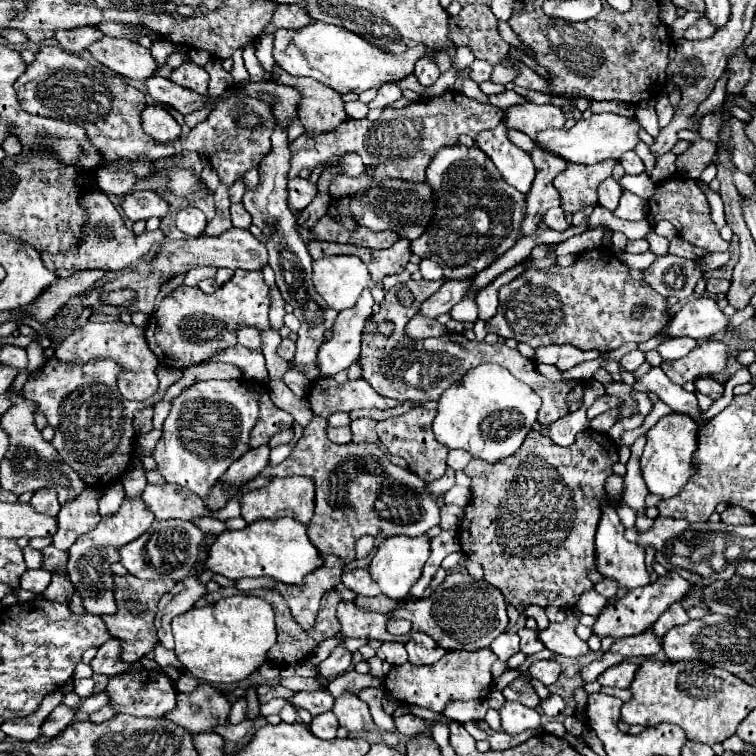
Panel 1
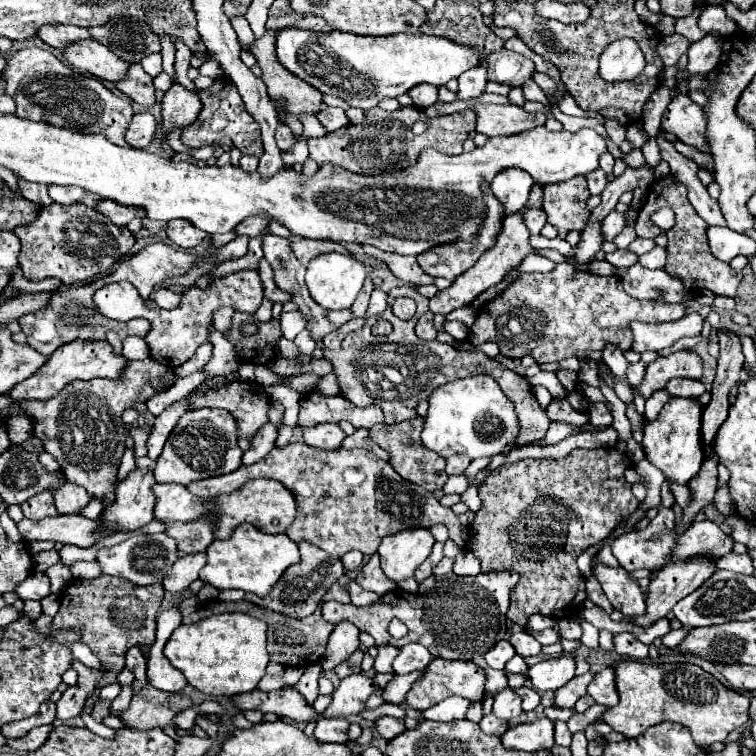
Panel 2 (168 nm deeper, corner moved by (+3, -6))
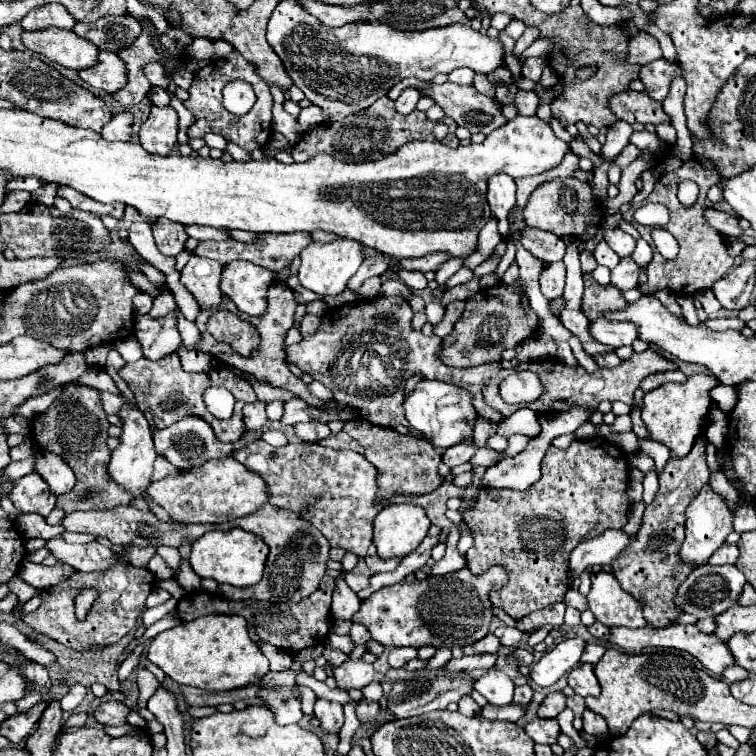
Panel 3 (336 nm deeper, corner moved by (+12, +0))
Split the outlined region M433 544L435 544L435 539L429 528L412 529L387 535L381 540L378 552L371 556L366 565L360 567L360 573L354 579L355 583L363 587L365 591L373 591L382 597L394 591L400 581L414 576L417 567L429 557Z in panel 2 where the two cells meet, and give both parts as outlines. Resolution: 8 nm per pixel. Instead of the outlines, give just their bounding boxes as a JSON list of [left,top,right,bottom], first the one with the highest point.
[[378,528,435,585],[355,552,396,597]]

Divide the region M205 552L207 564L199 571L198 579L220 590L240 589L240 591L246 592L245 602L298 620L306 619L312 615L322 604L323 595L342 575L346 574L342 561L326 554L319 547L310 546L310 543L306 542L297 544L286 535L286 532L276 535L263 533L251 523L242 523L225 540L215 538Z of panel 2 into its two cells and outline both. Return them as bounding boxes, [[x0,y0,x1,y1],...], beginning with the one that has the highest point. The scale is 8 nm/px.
[[198,523,301,596],[245,542,346,620]]

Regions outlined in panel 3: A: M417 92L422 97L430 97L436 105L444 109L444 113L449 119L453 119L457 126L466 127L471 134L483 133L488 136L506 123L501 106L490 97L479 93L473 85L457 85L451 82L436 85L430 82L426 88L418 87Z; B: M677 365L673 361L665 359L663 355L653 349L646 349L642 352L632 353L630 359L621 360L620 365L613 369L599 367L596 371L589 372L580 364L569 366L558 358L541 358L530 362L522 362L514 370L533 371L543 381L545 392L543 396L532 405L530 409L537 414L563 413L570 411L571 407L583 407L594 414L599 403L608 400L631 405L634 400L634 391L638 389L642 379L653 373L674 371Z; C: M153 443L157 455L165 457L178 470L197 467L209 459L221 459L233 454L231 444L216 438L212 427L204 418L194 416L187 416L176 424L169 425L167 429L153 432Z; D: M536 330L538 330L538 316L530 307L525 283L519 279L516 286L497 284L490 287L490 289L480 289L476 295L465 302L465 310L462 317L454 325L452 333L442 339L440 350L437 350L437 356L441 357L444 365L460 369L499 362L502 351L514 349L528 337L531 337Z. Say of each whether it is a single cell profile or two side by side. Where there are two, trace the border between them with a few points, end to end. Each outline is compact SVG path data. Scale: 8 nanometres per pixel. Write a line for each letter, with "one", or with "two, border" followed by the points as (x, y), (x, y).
A: one
B: one
C: one
D: one

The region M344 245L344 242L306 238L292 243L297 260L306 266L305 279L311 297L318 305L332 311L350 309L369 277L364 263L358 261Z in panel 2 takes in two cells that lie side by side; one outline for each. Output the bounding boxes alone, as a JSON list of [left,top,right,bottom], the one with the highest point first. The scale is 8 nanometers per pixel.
[[292,238,354,266],[306,253,368,311]]

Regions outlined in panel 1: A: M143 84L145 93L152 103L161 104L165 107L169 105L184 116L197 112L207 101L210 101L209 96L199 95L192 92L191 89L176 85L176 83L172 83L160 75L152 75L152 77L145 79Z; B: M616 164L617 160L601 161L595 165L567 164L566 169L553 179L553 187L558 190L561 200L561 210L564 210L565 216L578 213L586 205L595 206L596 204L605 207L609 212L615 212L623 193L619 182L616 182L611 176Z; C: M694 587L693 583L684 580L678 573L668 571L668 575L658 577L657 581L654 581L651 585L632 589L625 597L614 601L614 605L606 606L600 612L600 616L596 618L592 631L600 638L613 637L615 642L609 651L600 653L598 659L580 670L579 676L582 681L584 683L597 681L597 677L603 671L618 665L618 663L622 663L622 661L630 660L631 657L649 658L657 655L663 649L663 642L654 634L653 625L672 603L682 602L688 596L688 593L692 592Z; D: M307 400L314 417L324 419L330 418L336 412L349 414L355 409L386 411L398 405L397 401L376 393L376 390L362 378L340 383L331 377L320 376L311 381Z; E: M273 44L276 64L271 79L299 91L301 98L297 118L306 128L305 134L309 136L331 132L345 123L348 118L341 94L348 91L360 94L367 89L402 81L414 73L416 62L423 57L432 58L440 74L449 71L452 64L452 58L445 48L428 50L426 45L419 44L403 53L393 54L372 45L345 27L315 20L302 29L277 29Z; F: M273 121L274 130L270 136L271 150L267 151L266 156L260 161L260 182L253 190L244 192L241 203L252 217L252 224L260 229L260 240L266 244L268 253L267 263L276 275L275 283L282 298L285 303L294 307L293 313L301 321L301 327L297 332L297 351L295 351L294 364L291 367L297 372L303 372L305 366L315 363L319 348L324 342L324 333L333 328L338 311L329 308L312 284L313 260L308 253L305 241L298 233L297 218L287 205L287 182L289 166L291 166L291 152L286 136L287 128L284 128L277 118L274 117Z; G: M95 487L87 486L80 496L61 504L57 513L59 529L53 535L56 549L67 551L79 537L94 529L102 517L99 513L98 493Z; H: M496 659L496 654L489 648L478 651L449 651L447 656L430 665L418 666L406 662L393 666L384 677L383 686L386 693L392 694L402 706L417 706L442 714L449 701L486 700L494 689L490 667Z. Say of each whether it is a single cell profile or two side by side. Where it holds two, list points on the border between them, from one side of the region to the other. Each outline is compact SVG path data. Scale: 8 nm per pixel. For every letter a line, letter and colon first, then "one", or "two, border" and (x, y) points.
A: one
B: two, border (610, 176), (596, 189), (597, 203)
C: two, border (651, 628), (631, 636), (622, 636), (615, 640)
D: one
E: two, border (276, 64), (295, 76), (305, 76), (320, 80), (340, 94)
F: one
G: one
H: one

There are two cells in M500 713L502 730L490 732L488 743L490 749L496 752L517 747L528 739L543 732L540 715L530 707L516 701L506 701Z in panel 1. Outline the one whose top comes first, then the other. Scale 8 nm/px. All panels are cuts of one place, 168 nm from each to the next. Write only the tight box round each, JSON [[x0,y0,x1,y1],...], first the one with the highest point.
[[500,701,541,736],[488,726,543,752]]

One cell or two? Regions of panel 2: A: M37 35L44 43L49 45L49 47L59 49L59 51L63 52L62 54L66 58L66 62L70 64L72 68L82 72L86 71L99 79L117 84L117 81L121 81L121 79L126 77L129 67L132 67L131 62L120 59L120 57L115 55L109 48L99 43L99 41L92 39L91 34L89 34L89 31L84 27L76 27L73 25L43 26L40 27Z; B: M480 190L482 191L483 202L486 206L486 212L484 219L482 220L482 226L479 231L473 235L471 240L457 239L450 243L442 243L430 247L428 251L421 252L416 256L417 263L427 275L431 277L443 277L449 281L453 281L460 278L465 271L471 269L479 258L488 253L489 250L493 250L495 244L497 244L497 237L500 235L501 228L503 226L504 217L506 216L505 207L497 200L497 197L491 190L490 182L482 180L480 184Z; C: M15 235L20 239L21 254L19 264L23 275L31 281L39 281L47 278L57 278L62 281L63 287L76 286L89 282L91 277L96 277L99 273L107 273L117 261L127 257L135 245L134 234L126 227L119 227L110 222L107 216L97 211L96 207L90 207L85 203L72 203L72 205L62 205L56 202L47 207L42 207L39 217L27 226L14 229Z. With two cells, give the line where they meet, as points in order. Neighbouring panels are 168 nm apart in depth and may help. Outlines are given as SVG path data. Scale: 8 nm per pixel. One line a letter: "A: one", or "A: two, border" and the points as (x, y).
A: two, border (90, 38), (73, 42), (63, 52)
B: one
C: one

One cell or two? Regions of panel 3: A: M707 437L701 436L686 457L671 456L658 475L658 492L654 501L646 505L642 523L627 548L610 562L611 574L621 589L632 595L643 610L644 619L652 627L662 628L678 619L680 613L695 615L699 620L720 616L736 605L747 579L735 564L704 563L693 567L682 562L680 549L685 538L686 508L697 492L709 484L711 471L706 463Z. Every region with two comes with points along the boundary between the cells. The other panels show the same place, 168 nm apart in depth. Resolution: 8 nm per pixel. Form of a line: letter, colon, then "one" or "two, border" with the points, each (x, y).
A: two, border (694, 567), (676, 592), (674, 601), (683, 611)

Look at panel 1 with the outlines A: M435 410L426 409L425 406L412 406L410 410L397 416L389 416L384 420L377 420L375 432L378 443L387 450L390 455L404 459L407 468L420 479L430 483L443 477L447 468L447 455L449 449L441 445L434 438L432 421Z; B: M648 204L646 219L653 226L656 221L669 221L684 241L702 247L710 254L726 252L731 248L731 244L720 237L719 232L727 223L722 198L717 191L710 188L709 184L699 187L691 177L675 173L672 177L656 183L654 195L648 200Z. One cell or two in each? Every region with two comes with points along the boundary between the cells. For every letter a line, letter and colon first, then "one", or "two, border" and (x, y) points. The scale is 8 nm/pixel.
A: one
B: two, border (700, 187), (709, 205), (710, 219), (718, 230)

